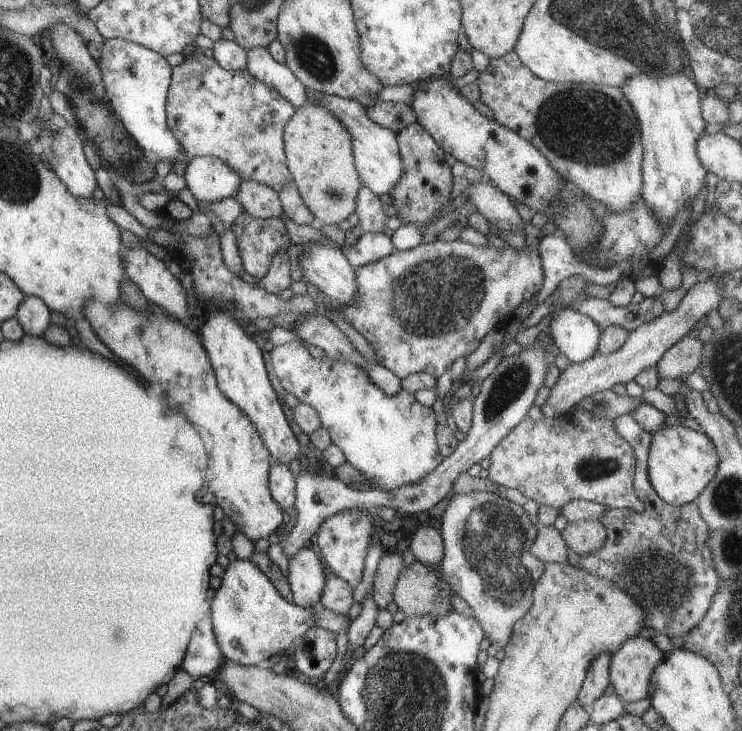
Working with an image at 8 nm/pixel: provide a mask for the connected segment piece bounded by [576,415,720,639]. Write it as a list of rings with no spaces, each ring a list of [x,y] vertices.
[[[620,415],[614,419],[614,430],[626,439],[632,446],[636,455],[634,472],[634,490],[638,498],[645,504],[642,511],[636,512],[630,508],[608,508],[605,510],[602,522],[606,528],[607,536],[602,548],[594,550],[588,556],[579,556],[577,569],[586,570],[606,582],[618,582],[618,588],[628,592],[646,612],[644,627],[652,628],[654,632],[665,634],[670,639],[674,637],[685,638],[704,618],[704,614],[710,610],[712,599],[718,592],[720,578],[714,570],[712,550],[708,546],[710,529],[706,521],[701,518],[697,499],[682,506],[673,505],[662,500],[649,479],[648,460],[652,433],[644,430],[630,415]]]

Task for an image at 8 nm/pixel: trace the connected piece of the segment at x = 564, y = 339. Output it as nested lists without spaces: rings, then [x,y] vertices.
[[[566,307],[551,316],[549,325],[551,338],[570,363],[584,362],[598,350],[603,330],[586,314]]]

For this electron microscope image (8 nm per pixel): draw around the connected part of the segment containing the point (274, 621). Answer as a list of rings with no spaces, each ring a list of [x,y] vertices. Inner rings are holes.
[[[236,558],[228,564],[221,577],[220,588],[212,599],[211,609],[214,636],[225,661],[246,667],[269,665],[279,652],[291,651],[299,638],[307,629],[314,628],[316,622],[312,608],[302,608],[284,599],[270,579],[248,559]]]

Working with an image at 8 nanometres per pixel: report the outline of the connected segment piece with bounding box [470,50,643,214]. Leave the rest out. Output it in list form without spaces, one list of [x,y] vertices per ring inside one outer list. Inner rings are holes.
[[[516,51],[492,58],[484,71],[472,78],[480,89],[480,99],[494,114],[496,122],[531,142],[550,162],[569,186],[577,186],[590,201],[604,206],[614,214],[632,210],[642,198],[643,146],[640,123],[626,96],[616,88],[590,84],[553,83],[538,78],[522,64]]]

